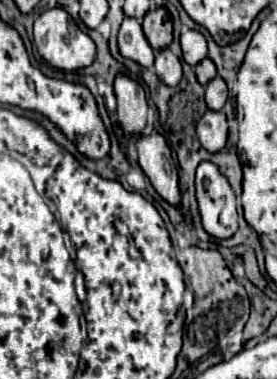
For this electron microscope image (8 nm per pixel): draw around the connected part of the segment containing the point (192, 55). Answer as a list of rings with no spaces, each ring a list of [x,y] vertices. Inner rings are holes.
[[[187,30],[181,34],[181,48],[183,48],[183,58],[189,66],[199,64],[207,56],[207,40],[197,30]]]

